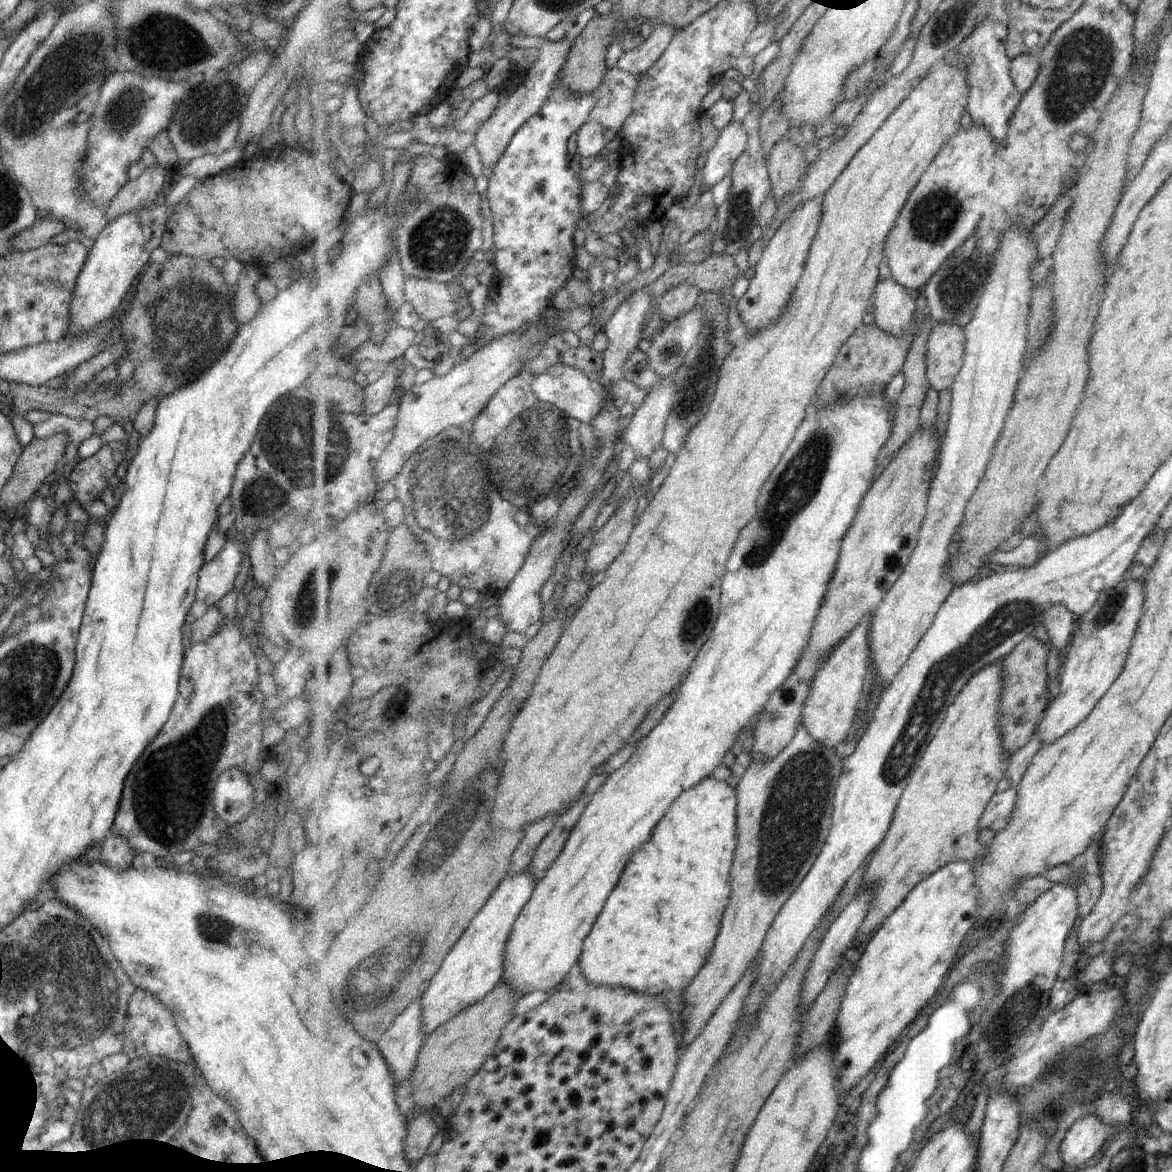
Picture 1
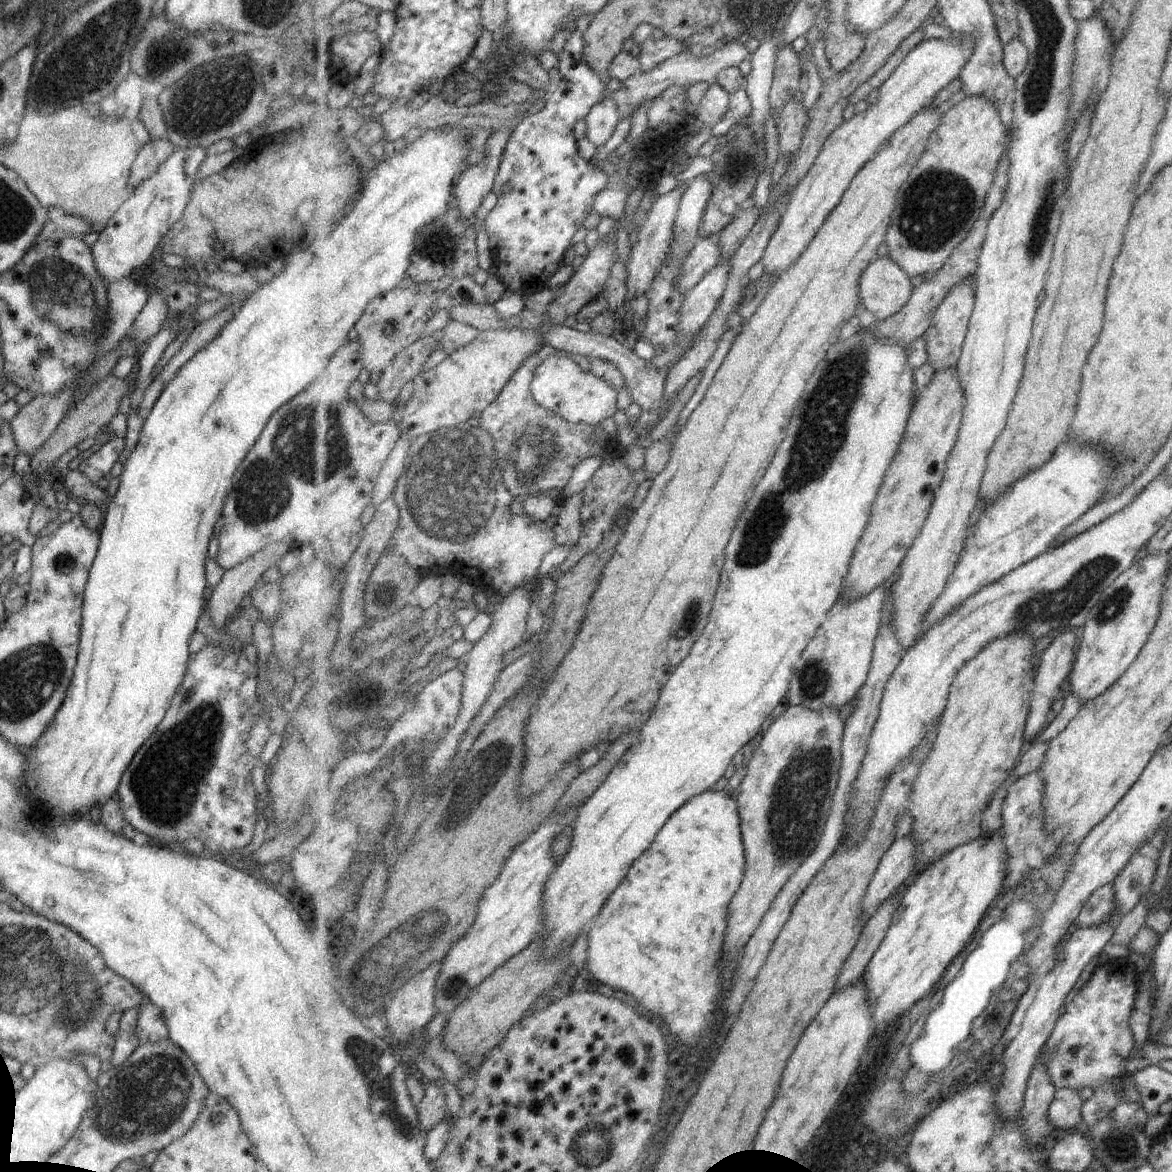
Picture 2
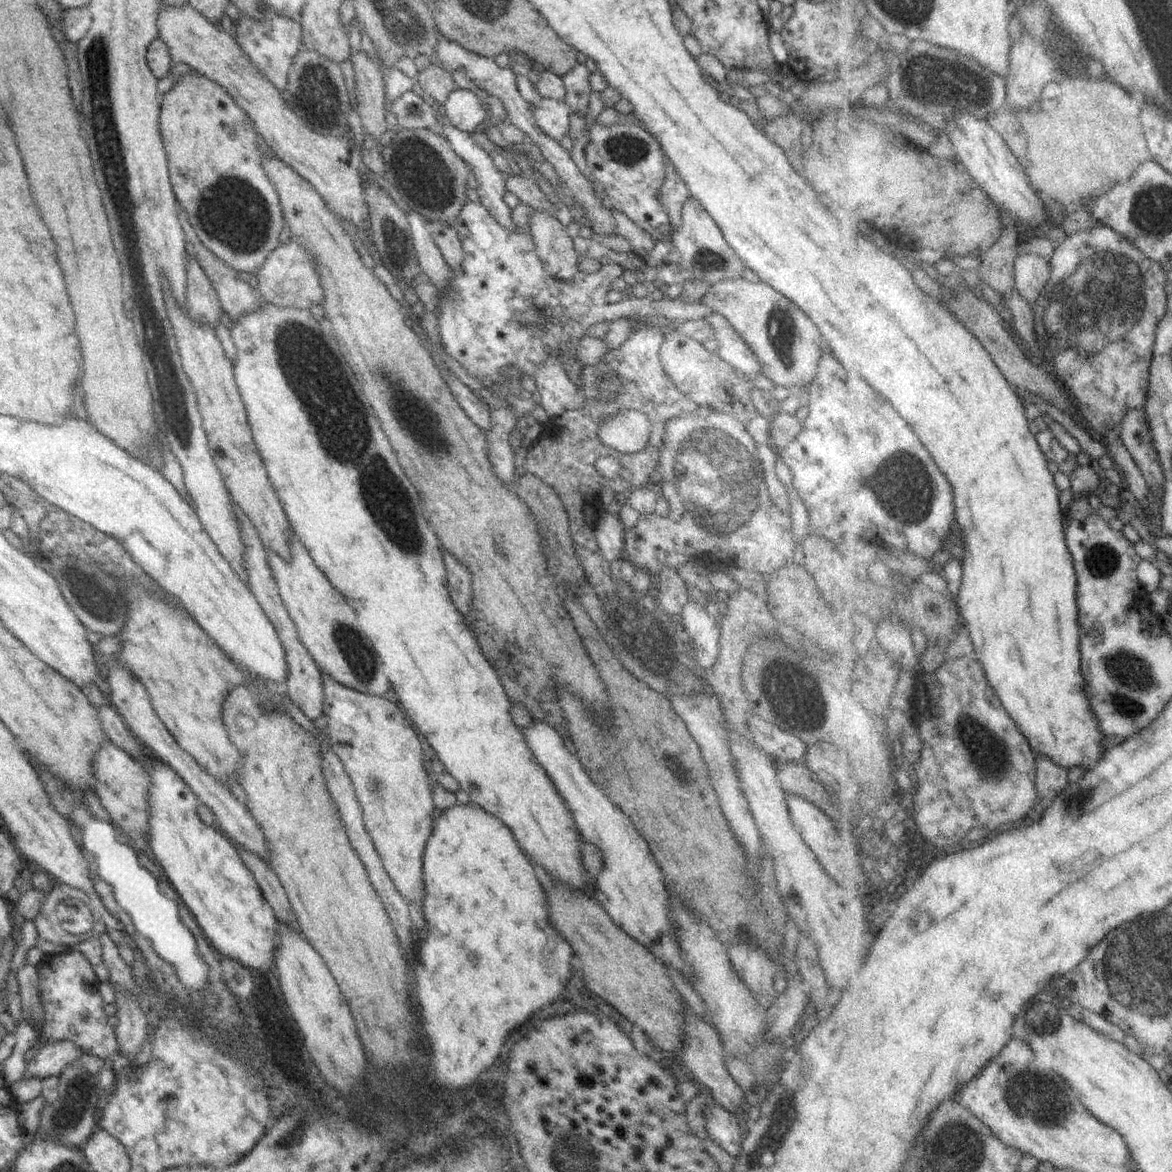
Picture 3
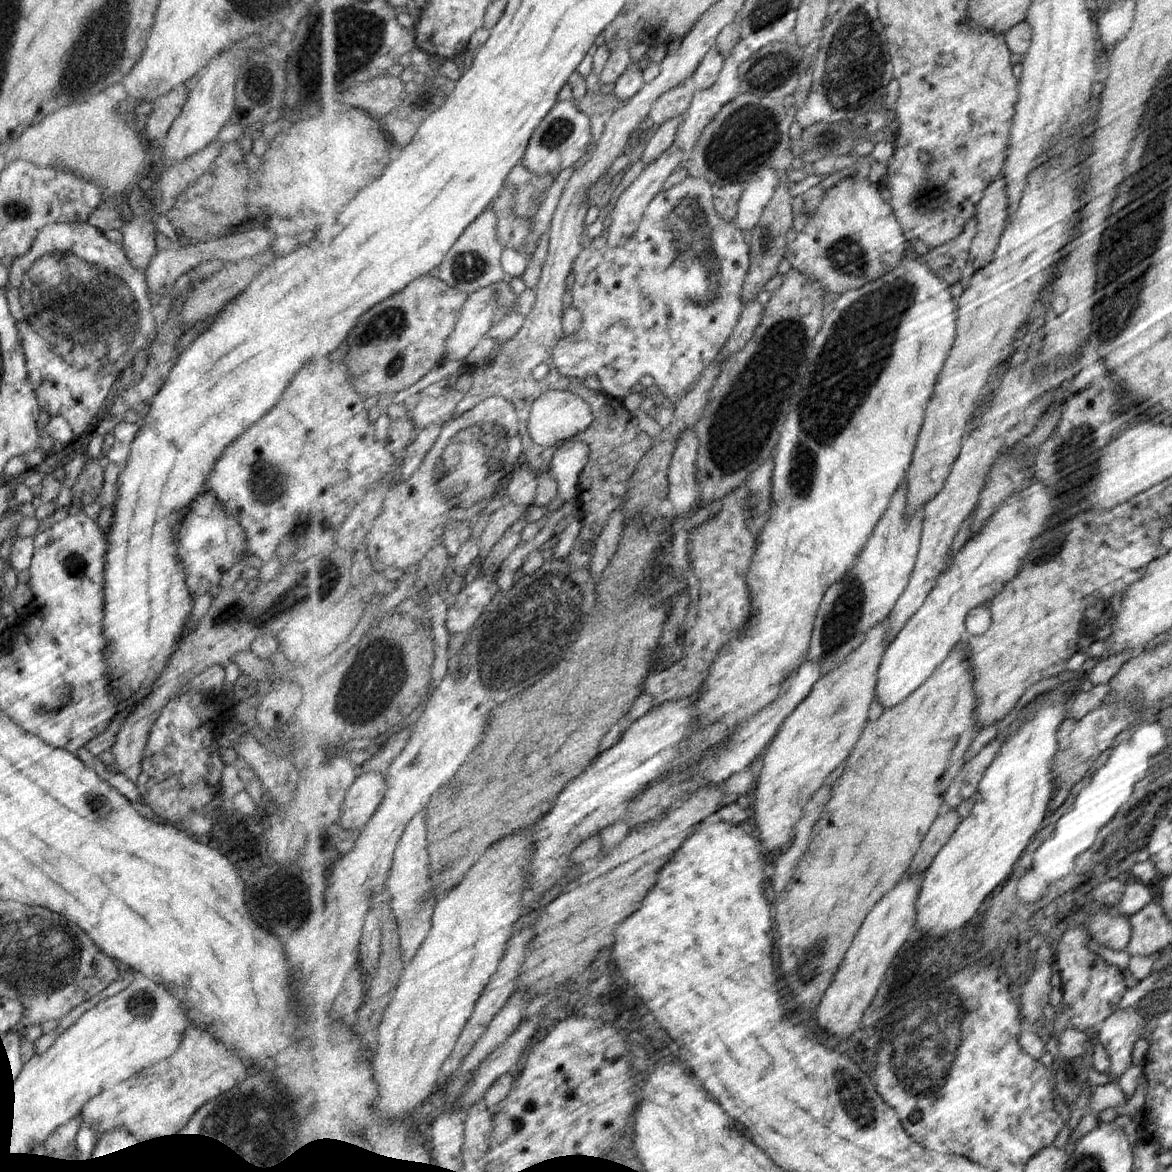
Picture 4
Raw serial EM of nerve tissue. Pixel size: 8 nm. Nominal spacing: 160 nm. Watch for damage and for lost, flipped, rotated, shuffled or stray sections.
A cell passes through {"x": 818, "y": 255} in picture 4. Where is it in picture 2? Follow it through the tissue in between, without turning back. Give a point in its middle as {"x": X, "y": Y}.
{"x": 886, "y": 287}

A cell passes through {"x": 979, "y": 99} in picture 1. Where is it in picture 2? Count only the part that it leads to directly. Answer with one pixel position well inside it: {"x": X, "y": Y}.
{"x": 964, "y": 3}

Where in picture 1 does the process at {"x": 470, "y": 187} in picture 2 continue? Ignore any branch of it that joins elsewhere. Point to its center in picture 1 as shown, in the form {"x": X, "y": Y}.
{"x": 492, "y": 142}

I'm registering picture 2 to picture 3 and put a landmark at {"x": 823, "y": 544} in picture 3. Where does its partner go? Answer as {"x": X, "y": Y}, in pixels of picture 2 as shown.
{"x": 348, "y": 543}

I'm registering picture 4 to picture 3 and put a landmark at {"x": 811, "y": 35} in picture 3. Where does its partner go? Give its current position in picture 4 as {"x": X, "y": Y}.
{"x": 365, "y": 40}

